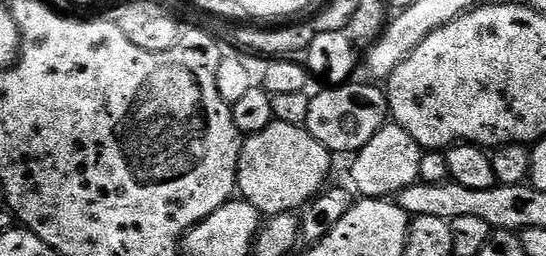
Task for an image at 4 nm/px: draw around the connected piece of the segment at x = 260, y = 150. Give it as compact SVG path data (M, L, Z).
M276 120L272 126L250 135L243 142L243 151L239 154L239 180L237 190L246 201L251 202L265 216L299 212L306 207L324 189L323 181L331 170L333 155L302 126L285 124Z

